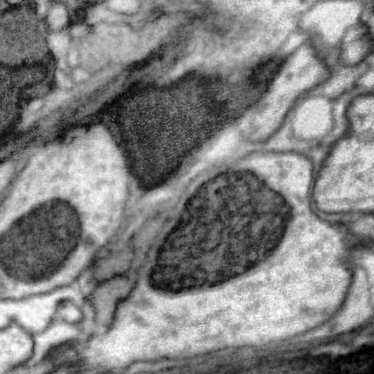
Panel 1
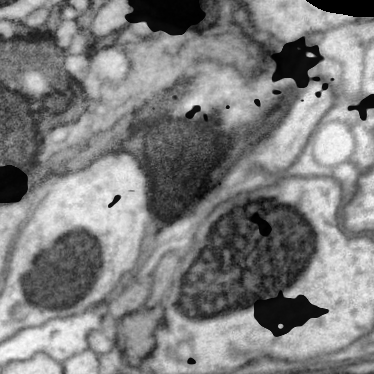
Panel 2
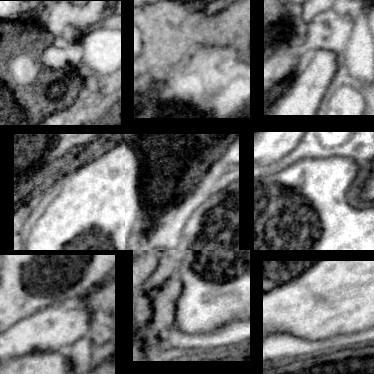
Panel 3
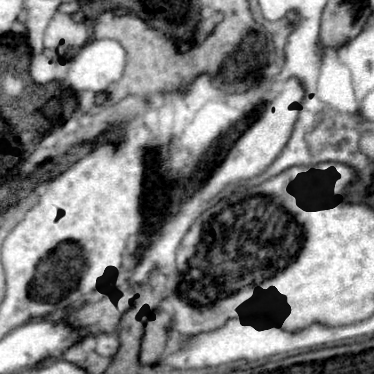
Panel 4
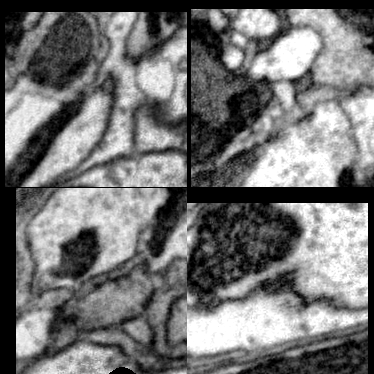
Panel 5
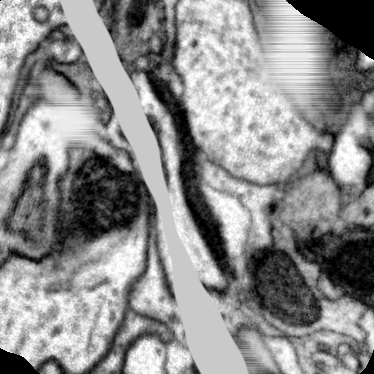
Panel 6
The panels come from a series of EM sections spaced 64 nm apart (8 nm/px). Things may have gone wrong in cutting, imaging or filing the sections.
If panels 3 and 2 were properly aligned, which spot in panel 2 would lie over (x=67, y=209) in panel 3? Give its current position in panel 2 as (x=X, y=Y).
(x=53, y=218)

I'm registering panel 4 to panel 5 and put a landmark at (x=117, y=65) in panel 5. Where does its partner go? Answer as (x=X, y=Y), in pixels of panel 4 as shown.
(x=298, y=78)

